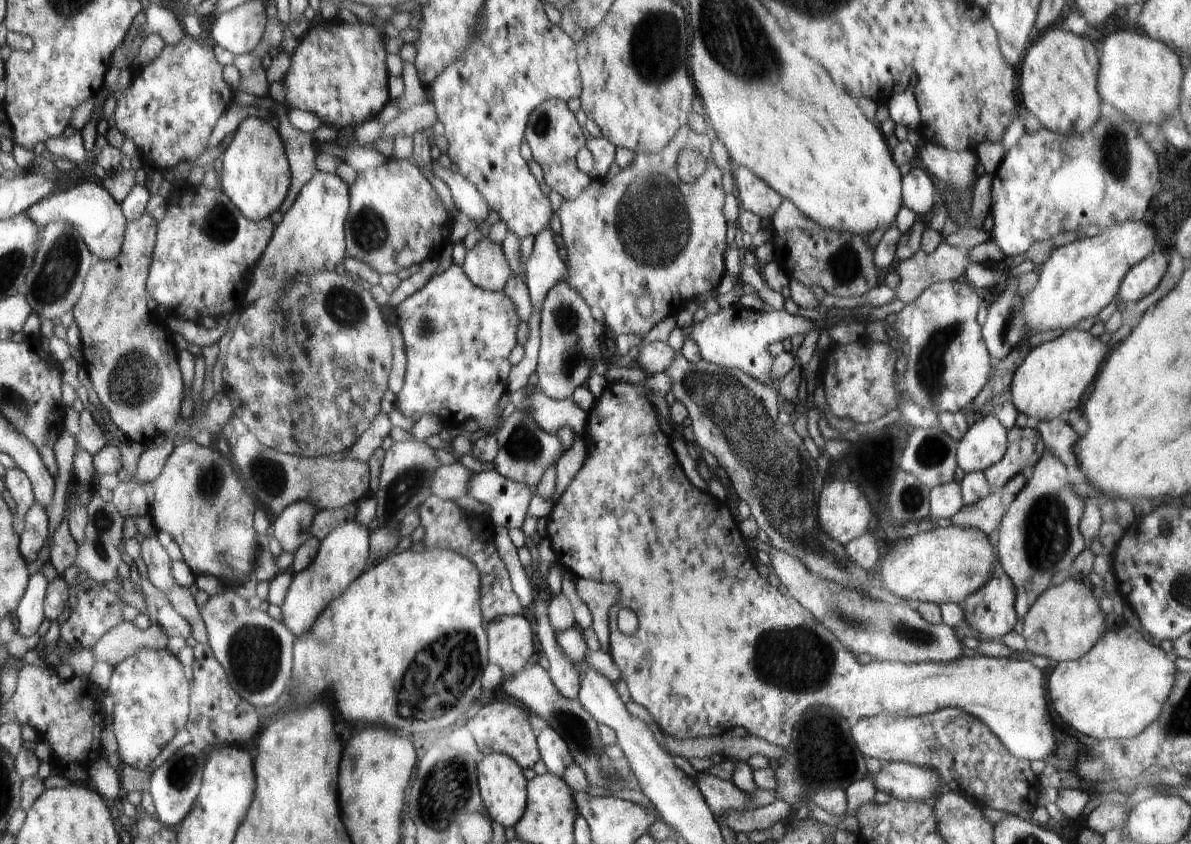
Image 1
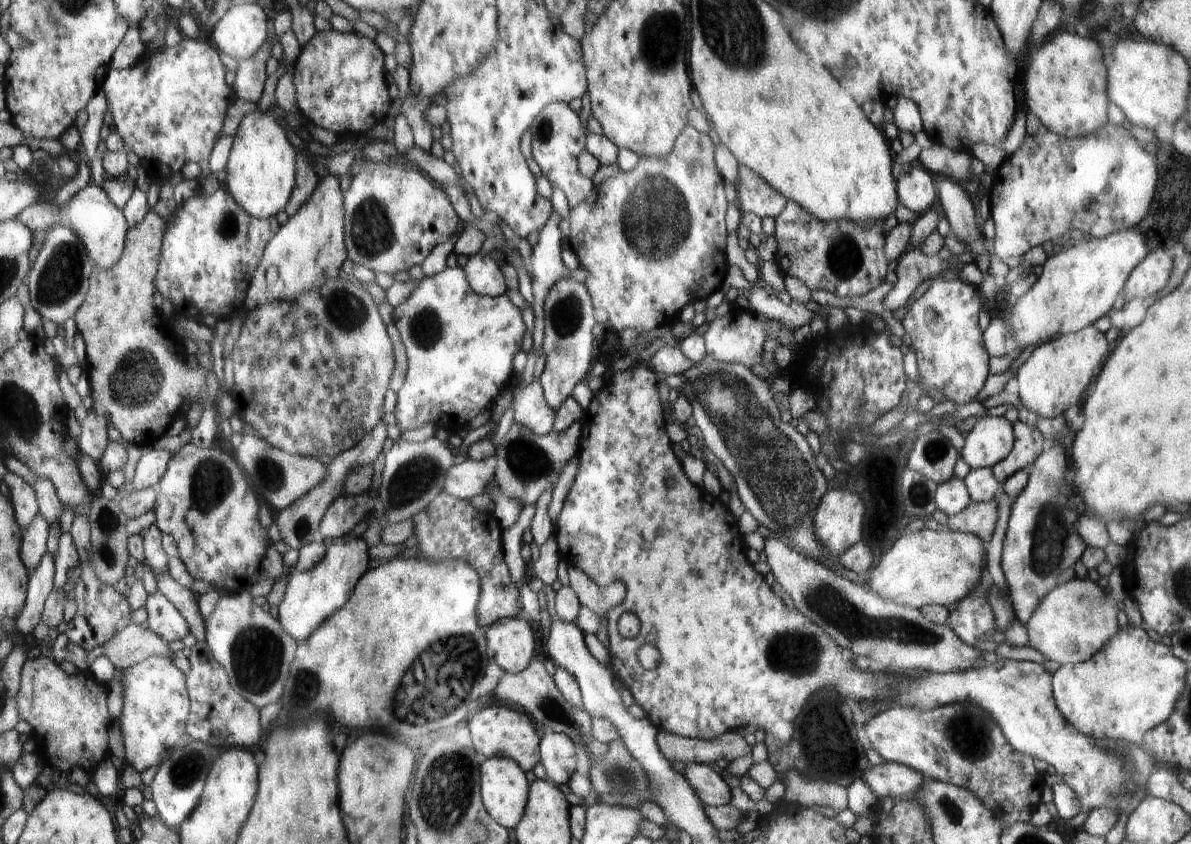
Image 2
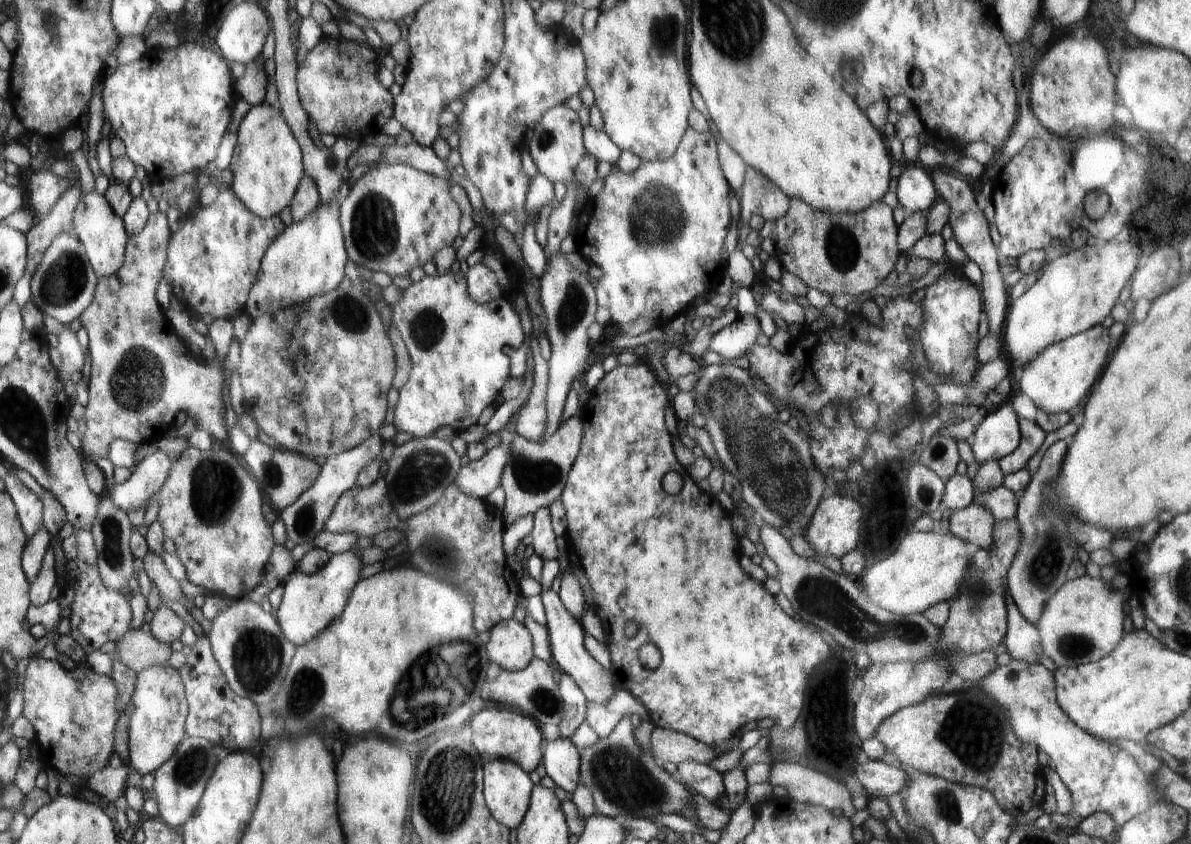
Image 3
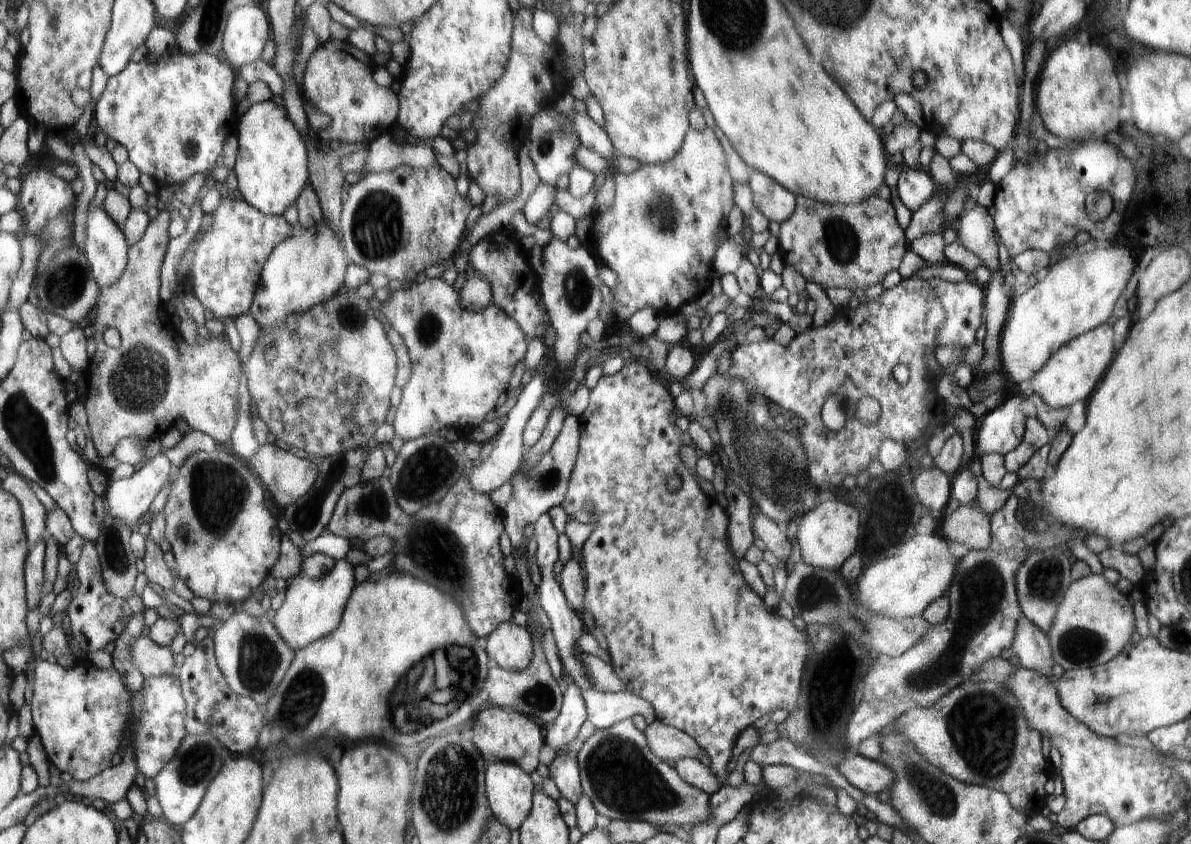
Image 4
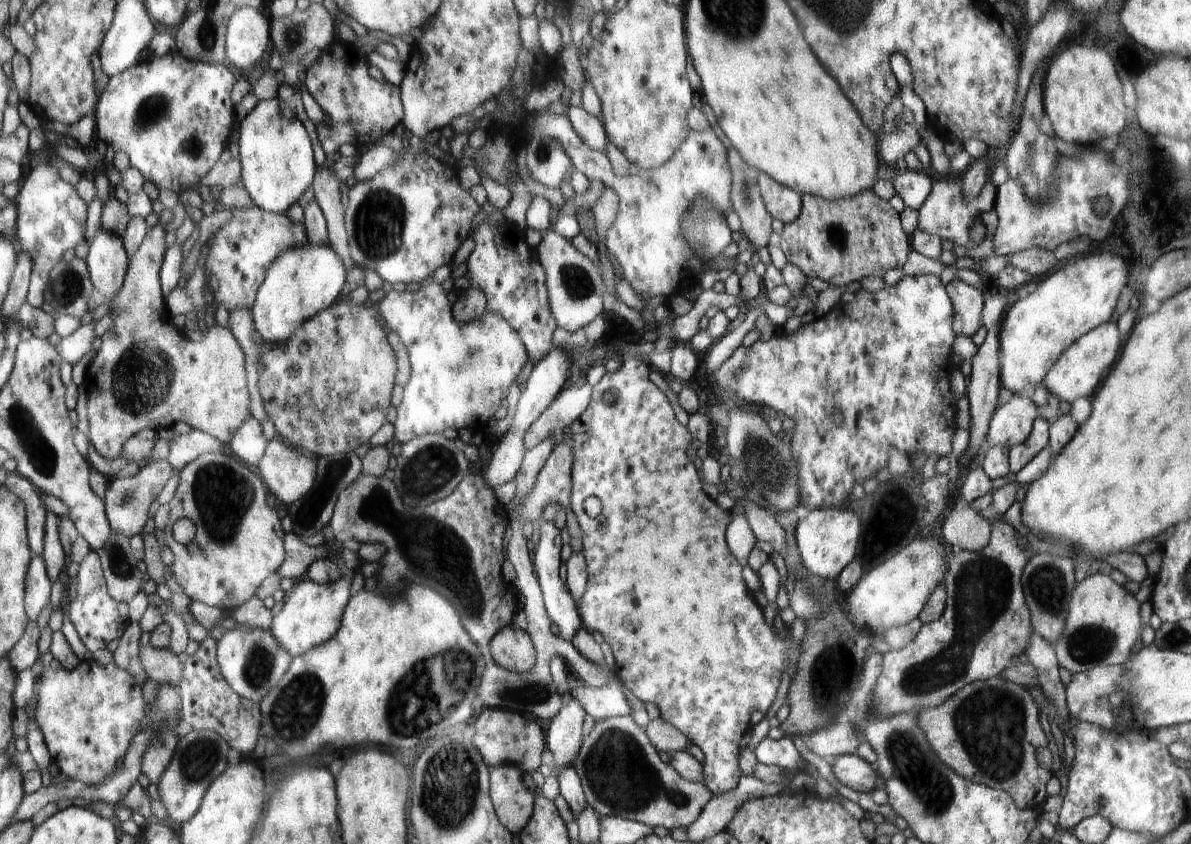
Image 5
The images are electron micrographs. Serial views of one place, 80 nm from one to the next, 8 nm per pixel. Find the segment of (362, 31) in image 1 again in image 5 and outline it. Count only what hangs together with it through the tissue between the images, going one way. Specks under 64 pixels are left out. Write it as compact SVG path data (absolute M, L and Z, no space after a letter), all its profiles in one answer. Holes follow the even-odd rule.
M344 41L332 42L322 51L322 56L308 70L305 76L306 90L316 100L318 106L322 108L326 116L325 125L316 128L316 134L320 141L320 146L325 152L328 162L333 162L339 156L339 148L342 144L353 144L358 146L371 147L380 144L386 134L393 132L394 127L402 122L404 108L402 101L402 89L398 85L390 82L376 82L368 74L368 64L364 53L358 50L356 44L345 43Z

